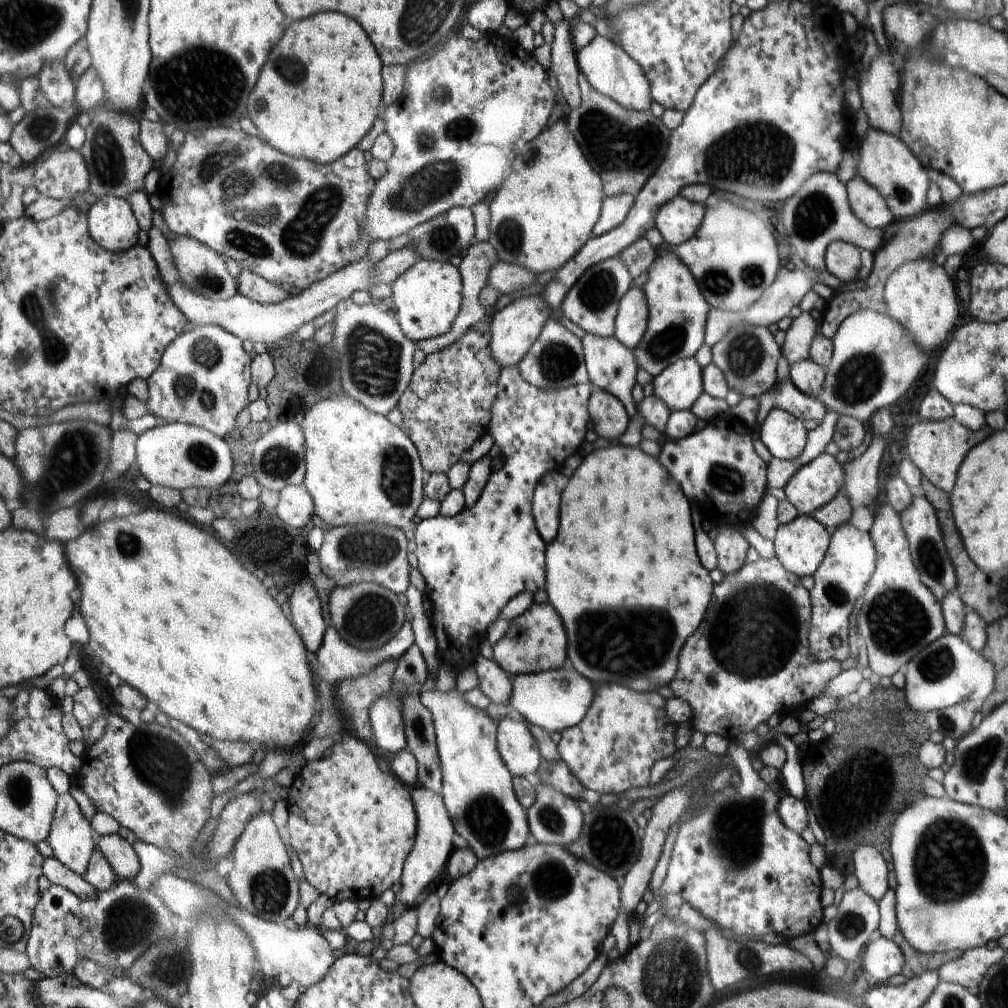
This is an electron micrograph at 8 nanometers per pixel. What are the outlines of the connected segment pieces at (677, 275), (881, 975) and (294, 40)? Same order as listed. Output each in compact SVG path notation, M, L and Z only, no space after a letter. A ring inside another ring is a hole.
M673 248L657 249L657 259L648 269L648 280L643 292L648 298L649 325L642 342L634 348L633 356L637 366L652 377L658 377L670 364L682 358L692 358L705 342L705 328L708 324L710 304L698 290L694 274L678 258Z
M888 938L871 940L862 953L859 964L864 964L864 972L877 984L887 983L888 978L900 974L904 958L900 948Z
M338 12L294 20L274 48L262 80L250 96L250 114L259 136L286 155L335 163L374 126L382 104L382 62L362 26ZM286 70L304 74L286 74Z

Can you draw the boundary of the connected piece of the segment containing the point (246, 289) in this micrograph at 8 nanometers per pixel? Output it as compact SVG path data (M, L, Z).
M242 269L237 285L239 293L258 304L278 304L290 296L287 287L266 281L256 273Z

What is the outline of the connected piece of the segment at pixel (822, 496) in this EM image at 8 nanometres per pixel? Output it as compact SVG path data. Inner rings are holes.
M824 452L796 470L784 493L800 515L812 516L837 497L845 480L844 465L837 461L836 456Z

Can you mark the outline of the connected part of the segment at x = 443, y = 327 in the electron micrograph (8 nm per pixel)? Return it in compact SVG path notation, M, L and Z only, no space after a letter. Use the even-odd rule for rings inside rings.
M420 259L390 285L395 318L406 338L416 344L420 340L446 335L452 330L464 300L460 272L450 262Z

